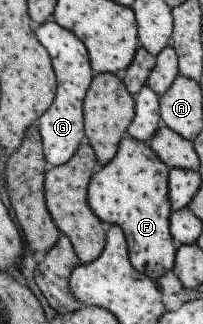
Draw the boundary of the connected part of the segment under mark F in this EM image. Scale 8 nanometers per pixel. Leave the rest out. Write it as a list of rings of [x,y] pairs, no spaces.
[[[126,134],[114,158],[92,175],[87,201],[102,222],[122,227],[130,262],[138,272],[156,281],[174,268],[178,245],[170,232],[169,168],[149,144]]]

